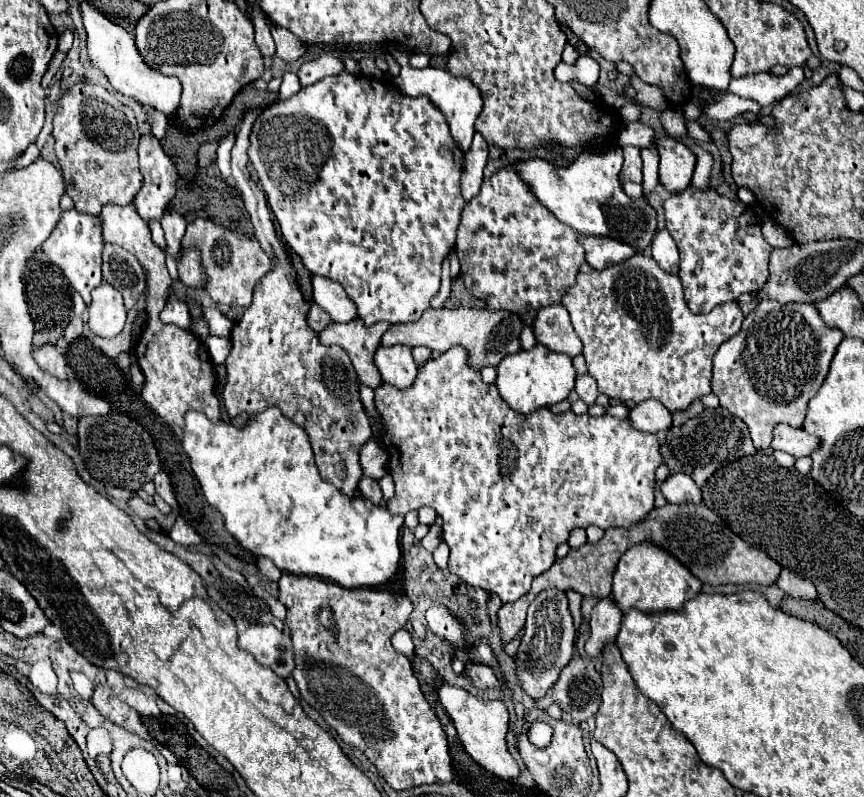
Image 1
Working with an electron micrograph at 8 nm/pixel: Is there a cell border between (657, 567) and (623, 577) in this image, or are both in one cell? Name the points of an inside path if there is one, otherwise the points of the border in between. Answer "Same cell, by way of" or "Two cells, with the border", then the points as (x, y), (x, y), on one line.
Same cell, by way of (655, 568)

